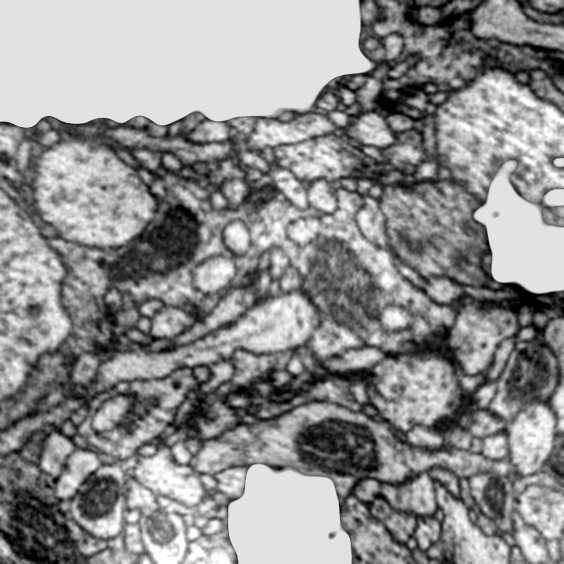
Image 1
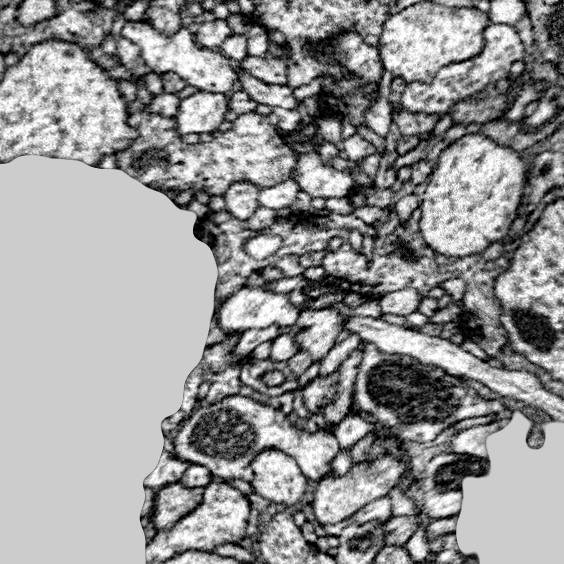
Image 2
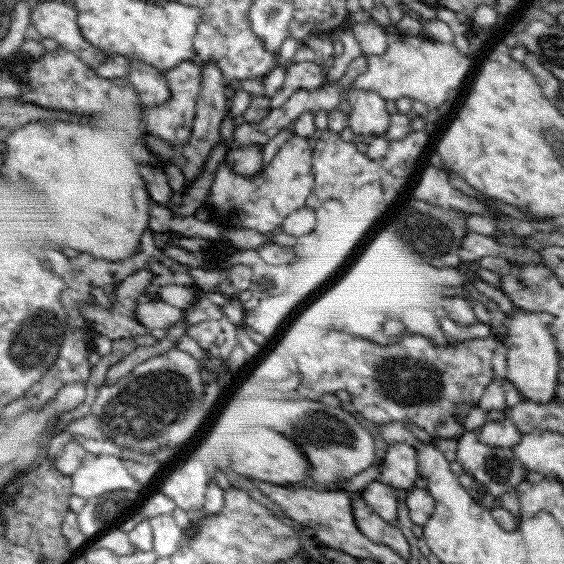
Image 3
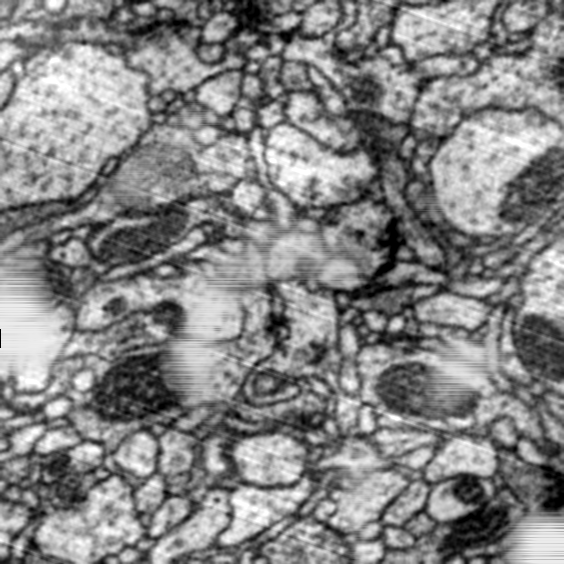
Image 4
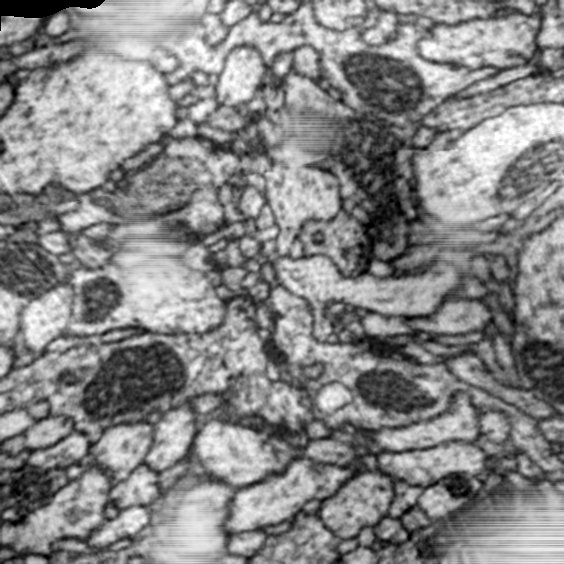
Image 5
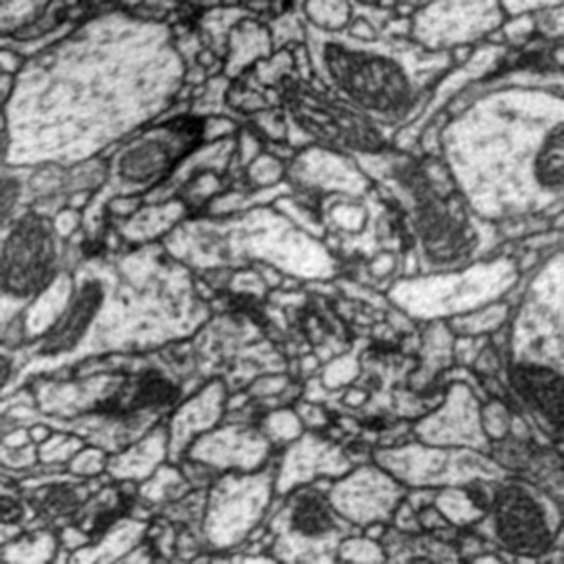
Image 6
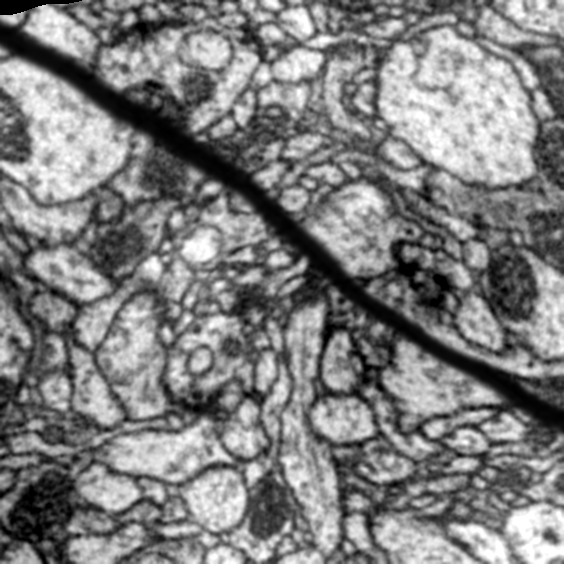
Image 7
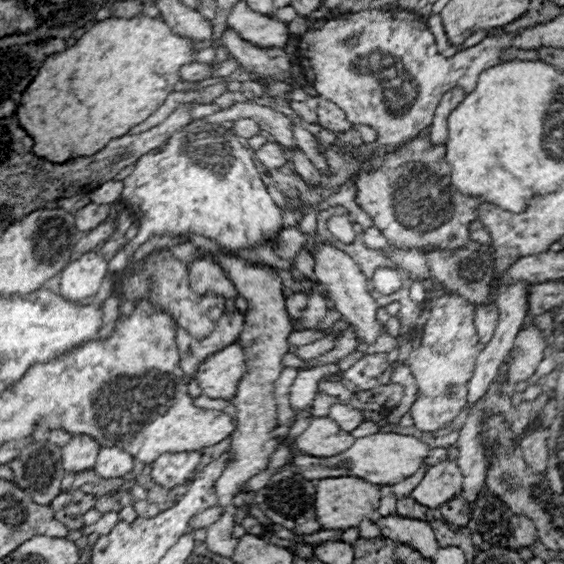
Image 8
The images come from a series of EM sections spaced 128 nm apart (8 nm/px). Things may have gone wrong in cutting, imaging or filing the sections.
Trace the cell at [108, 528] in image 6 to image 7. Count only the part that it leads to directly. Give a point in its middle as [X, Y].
[488, 544]

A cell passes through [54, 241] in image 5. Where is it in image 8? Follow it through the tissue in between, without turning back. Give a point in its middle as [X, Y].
[92, 215]

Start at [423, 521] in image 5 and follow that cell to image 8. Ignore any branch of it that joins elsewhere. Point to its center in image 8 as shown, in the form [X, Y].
[408, 507]

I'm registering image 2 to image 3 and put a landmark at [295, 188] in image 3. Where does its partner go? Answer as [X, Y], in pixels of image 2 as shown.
[293, 165]

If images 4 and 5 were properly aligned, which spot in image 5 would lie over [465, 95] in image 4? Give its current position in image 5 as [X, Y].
[489, 103]

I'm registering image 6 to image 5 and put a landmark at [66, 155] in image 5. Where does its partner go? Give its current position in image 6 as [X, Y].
[62, 135]

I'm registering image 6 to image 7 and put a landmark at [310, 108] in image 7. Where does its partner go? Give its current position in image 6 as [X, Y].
[252, 66]

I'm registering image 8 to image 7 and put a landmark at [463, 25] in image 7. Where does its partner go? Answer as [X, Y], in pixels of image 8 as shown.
[78, 30]

